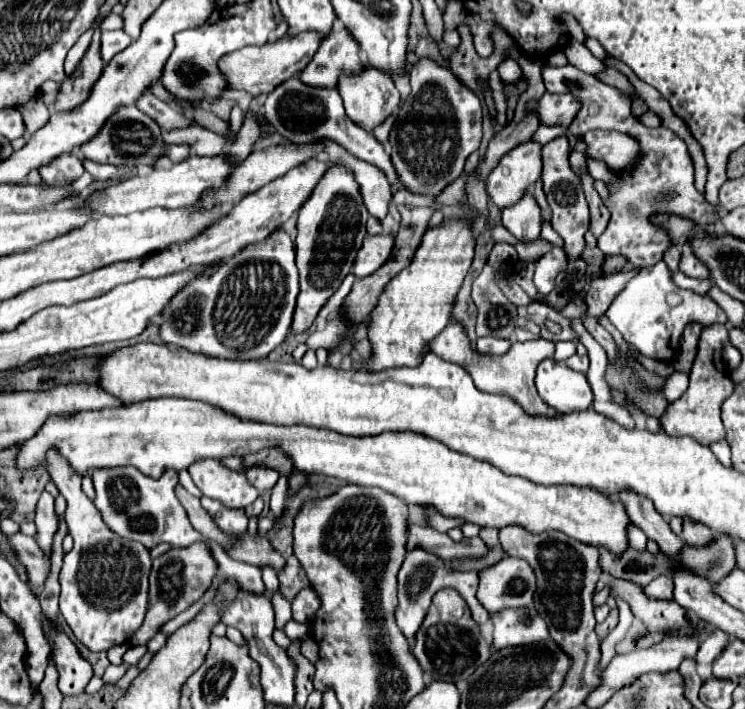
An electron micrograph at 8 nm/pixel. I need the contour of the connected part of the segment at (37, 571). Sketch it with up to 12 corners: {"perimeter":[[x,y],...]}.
{"perimeter":[[17,532],[9,546],[31,586],[43,586],[43,552],[31,536]]}

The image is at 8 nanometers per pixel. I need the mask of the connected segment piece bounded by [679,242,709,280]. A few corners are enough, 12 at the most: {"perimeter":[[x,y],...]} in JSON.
{"perimeter":[[691,242],[683,244],[679,270],[707,280],[709,268],[695,256]]}

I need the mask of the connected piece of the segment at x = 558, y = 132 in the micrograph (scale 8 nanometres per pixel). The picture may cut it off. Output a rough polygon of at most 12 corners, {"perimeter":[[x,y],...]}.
{"perimeter":[[541,124],[531,139],[545,145],[564,135],[567,126]]}

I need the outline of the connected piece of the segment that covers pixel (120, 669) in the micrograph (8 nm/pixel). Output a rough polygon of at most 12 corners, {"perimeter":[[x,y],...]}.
{"perimeter":[[125,664],[109,666],[103,674],[105,684],[115,682],[125,674]]}

